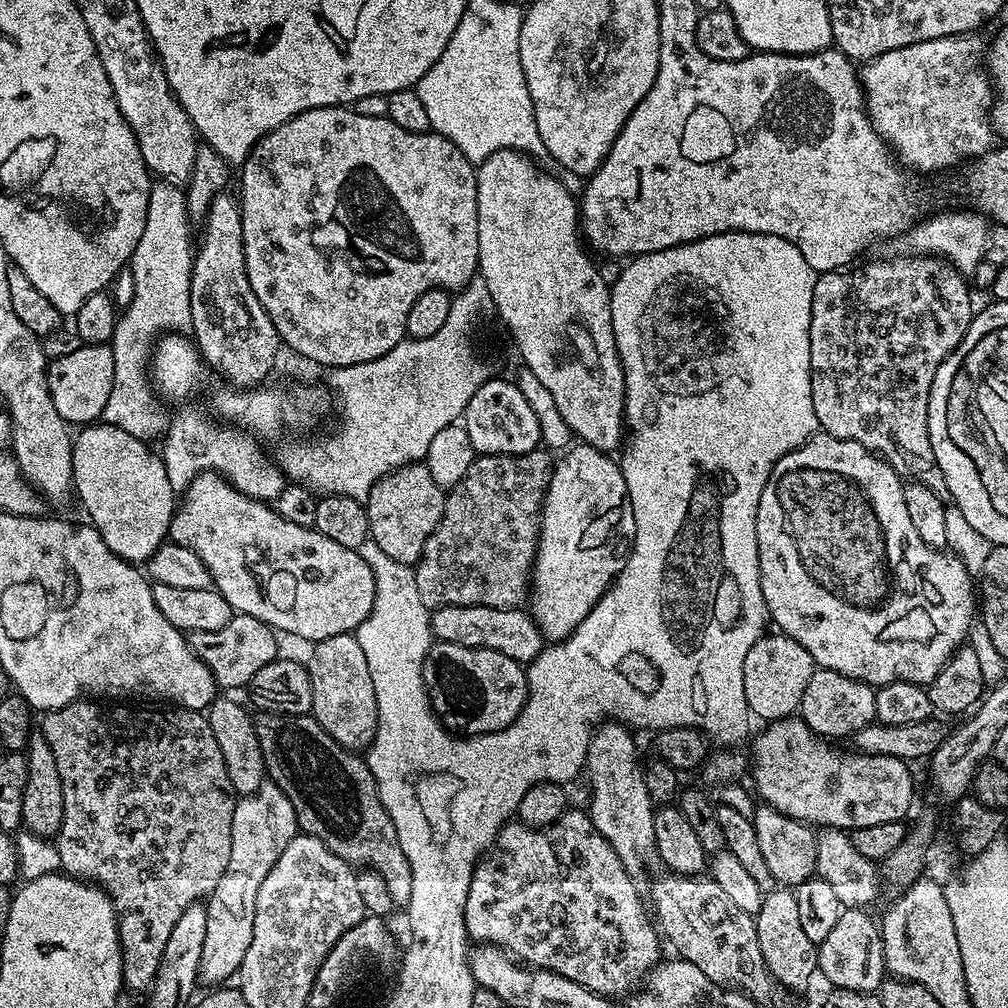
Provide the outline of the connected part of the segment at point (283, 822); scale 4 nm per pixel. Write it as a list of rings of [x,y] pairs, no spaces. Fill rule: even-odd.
[[[265,782],[254,794],[237,799],[230,826],[230,862],[226,874],[206,900],[206,943],[202,946],[201,981],[228,982],[231,976],[233,979],[239,973],[242,958],[246,958],[246,950],[250,950],[250,938],[254,938],[258,890],[262,890],[266,874],[274,870],[274,862],[282,858],[282,850],[290,846],[296,835],[296,811],[277,784]]]

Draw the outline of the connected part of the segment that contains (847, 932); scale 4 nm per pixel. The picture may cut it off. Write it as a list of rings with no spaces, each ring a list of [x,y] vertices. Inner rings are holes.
[[[863,907],[844,908],[830,934],[822,938],[818,954],[818,972],[829,980],[832,988],[876,992],[886,979],[884,966],[884,943],[880,937],[879,923]]]

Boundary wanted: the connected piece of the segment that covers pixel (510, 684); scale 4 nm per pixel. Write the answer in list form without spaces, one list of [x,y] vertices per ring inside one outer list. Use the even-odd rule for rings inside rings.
[[[433,643],[424,660],[424,688],[441,724],[461,737],[484,736],[510,726],[528,700],[525,665],[498,654],[498,650]]]

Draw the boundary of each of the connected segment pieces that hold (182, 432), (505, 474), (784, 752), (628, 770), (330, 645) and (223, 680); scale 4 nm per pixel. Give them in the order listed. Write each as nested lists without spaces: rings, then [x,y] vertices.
[[[192,406],[183,407],[186,409],[169,419],[160,446],[161,460],[166,466],[171,488],[182,494],[198,474],[213,471],[221,473],[236,489],[253,500],[274,502],[288,482],[279,467],[265,458],[259,441],[245,429],[221,424],[215,419],[212,421],[200,411],[188,407]]]
[[[544,450],[527,452],[521,456],[481,456],[477,455],[472,461],[470,470],[453,488],[447,489],[444,498],[444,509],[438,526],[426,538],[426,546],[422,546],[422,554],[416,561],[416,581],[418,582],[418,594],[422,594],[422,602],[429,610],[435,610],[442,606],[494,606],[495,608],[520,608],[525,603],[530,592],[530,577],[532,564],[536,560],[536,540],[540,536],[540,508],[544,505],[544,491],[548,489],[548,478],[554,467],[553,457]]]
[[[789,718],[787,720],[773,720],[765,723],[764,728],[760,732],[760,737],[752,744],[752,756],[750,752],[750,776],[752,772],[752,780],[756,783],[756,792],[761,797],[763,803],[769,804],[774,810],[778,810],[782,814],[786,814],[790,818],[800,820],[803,824],[815,826],[817,829],[822,828],[839,828],[841,830],[851,830],[854,828],[866,828],[868,826],[878,826],[879,823],[894,822],[895,820],[903,821],[905,815],[912,808],[912,772],[907,763],[899,760],[897,757],[882,757],[874,754],[862,754],[855,750],[847,750],[848,752],[840,753],[838,749],[831,748],[831,743],[825,742],[817,737],[815,732],[810,730],[810,726],[806,726],[804,721],[799,718]]]
[[[604,722],[593,731],[584,759],[588,784],[592,787],[592,801],[586,805],[588,817],[594,822],[598,834],[610,842],[614,854],[629,873],[636,874],[640,859],[656,846],[654,838],[654,805],[646,794],[646,782],[641,761],[636,761],[636,740],[625,725]]]
[[[338,634],[334,638],[315,641],[311,648],[312,657],[306,660],[310,686],[314,690],[310,715],[342,748],[363,753],[374,742],[378,726],[378,702],[374,681],[370,678],[370,666],[366,666],[366,654],[362,654],[362,646],[358,646],[352,634]]]
[[[233,615],[222,630],[210,630],[209,632],[189,632],[186,639],[191,646],[193,654],[208,667],[210,674],[221,689],[243,689],[271,660],[277,659],[276,652],[277,633],[266,622],[249,616]]]

